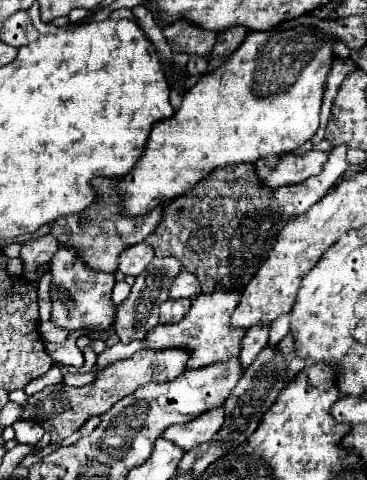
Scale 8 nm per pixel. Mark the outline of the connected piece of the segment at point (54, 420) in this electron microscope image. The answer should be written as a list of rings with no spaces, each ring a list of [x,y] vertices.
[[[168,347],[168,349],[144,349],[130,359],[116,361],[100,371],[94,383],[86,387],[68,387],[64,383],[44,387],[40,393],[30,395],[28,405],[22,407],[22,419],[38,421],[50,435],[52,441],[58,443],[78,431],[90,417],[104,415],[116,401],[132,395],[136,389],[144,387],[146,383],[164,383],[170,381],[186,371],[186,363],[190,359],[190,351],[186,347]]]

